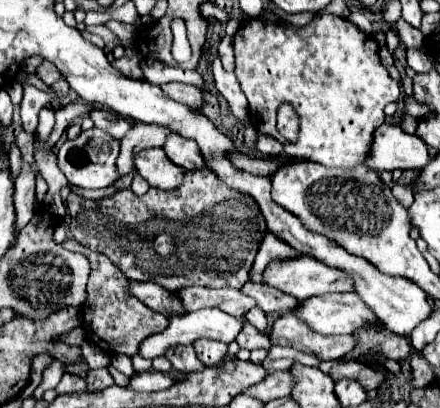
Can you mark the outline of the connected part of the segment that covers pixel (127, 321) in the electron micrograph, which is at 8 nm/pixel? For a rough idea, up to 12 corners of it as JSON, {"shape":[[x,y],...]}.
{"shape":[[75,239],[62,245],[92,263],[80,307],[102,351],[136,355],[168,317],[128,295],[128,279],[106,255]]}

